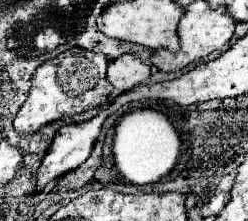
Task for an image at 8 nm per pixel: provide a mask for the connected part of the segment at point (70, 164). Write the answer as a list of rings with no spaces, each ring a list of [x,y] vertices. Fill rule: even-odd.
[[[101,114],[83,124],[63,126],[57,132],[57,136],[55,136],[53,144],[49,146],[49,152],[43,160],[43,166],[37,172],[39,188],[67,172],[75,170],[89,158],[89,154],[93,150],[93,142],[97,140],[97,136],[101,132],[103,120],[105,118]]]

